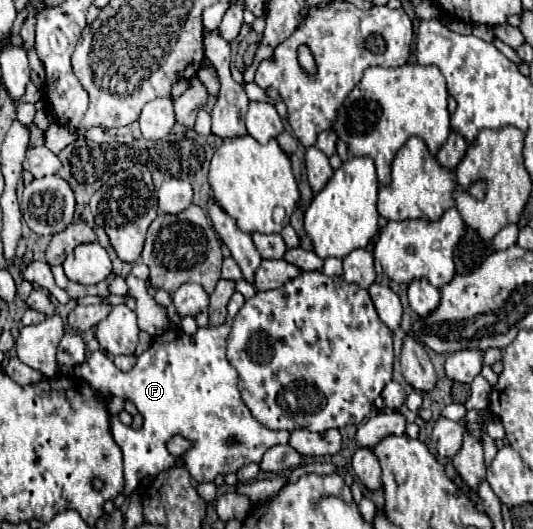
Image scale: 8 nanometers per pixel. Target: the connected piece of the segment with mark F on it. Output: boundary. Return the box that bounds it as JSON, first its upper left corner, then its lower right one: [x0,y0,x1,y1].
[78,291,290,497]

